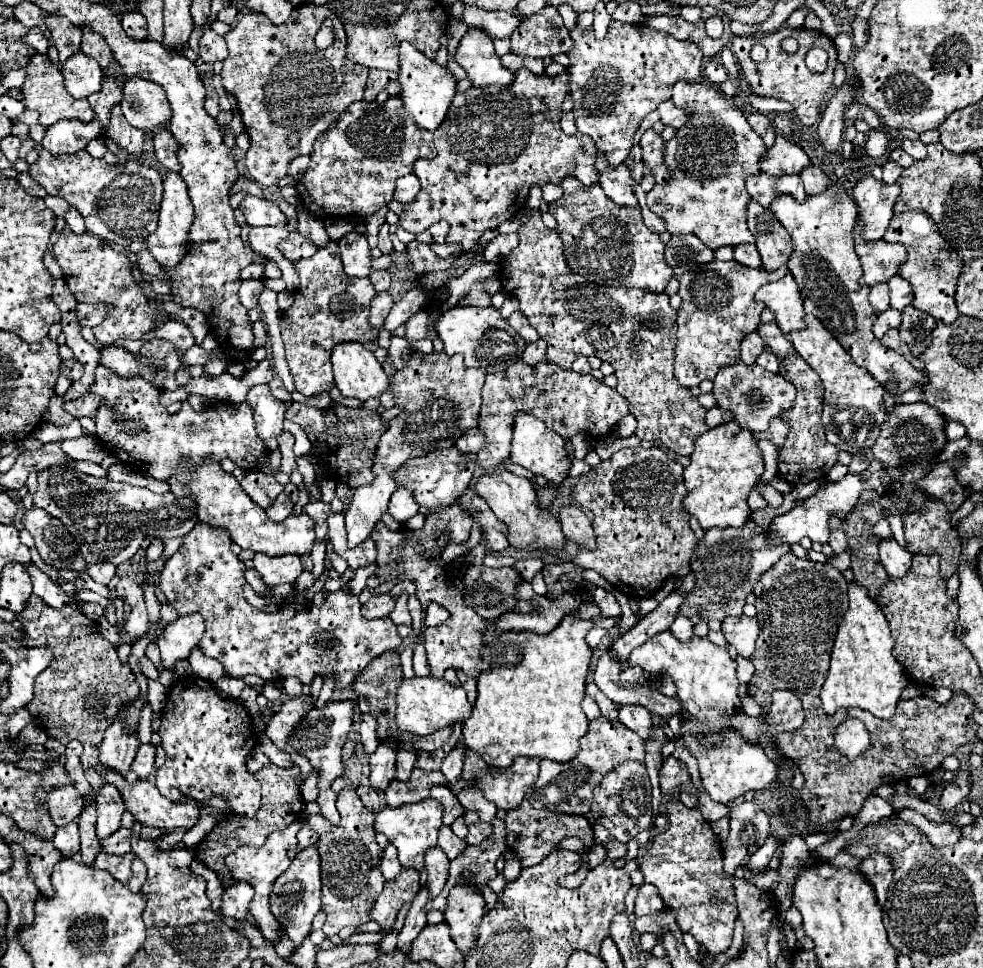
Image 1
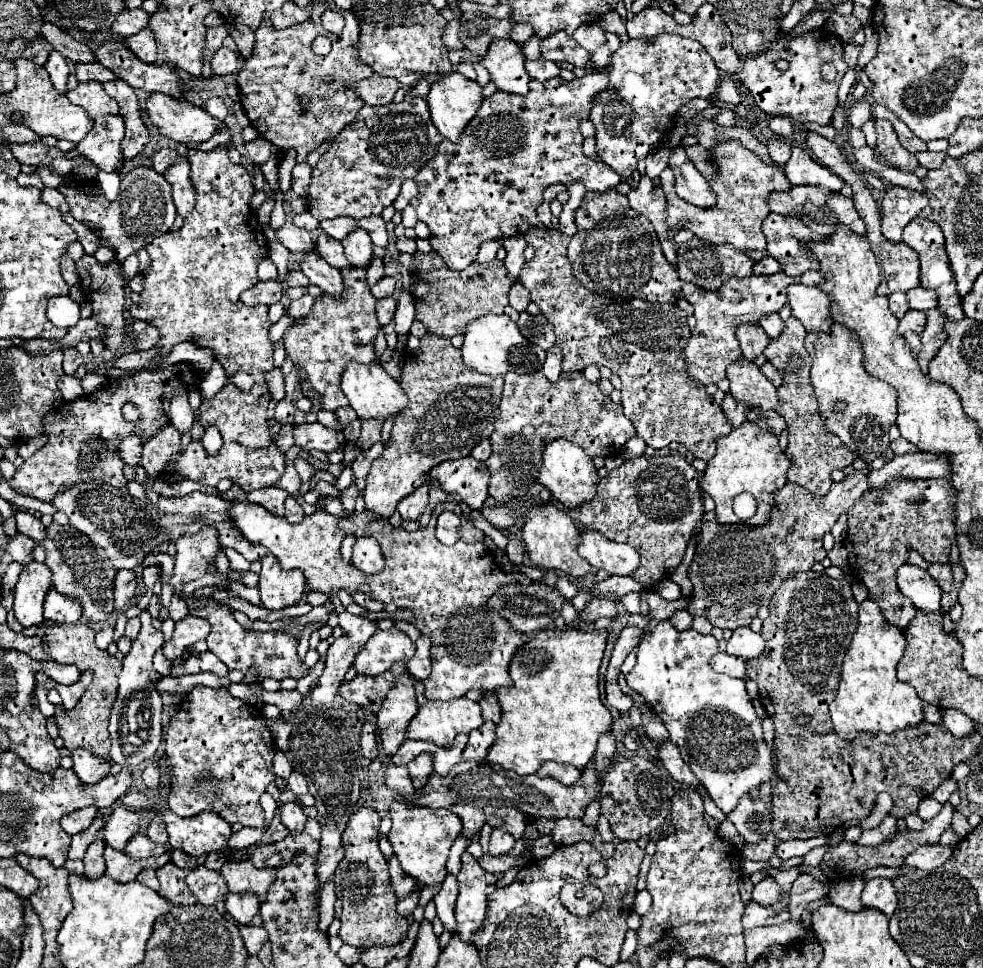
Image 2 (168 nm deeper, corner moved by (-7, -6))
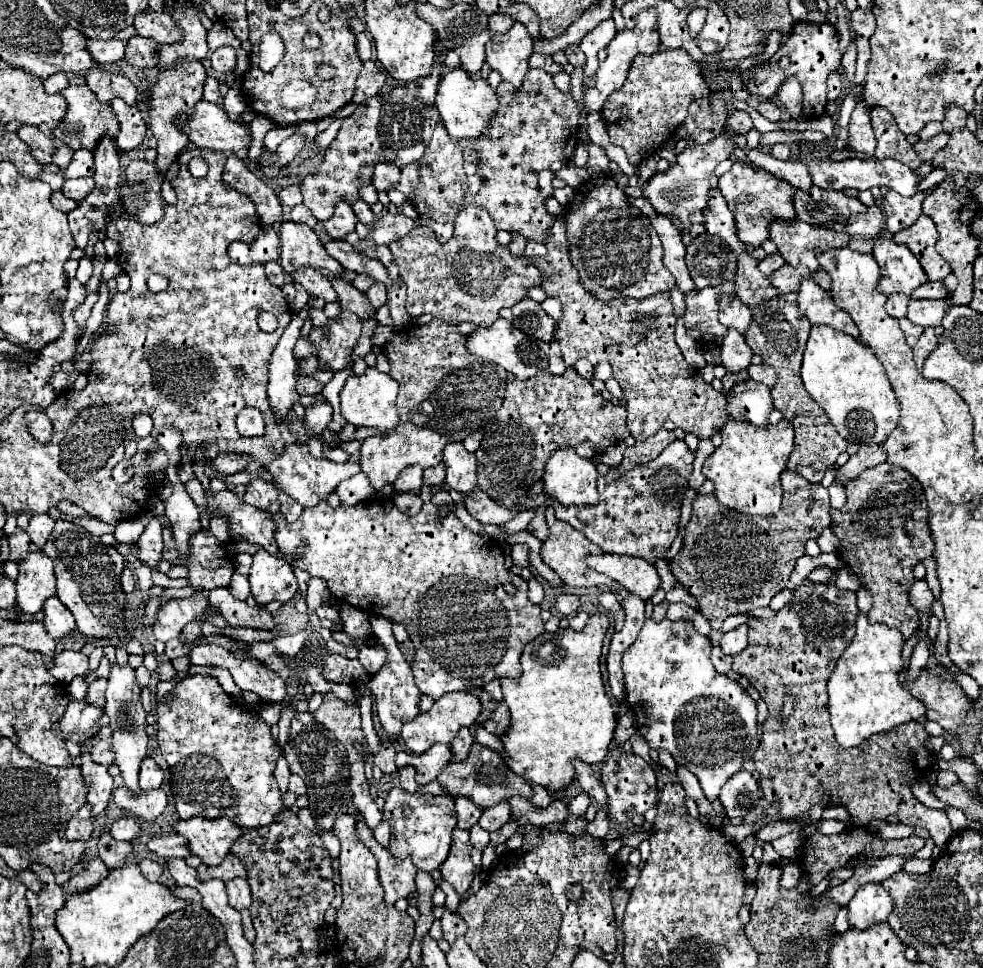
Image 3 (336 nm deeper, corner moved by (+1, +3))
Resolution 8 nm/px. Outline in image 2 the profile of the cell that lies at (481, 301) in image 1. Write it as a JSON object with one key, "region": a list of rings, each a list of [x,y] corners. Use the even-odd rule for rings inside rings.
{"region":[[[415,252],[413,254],[413,268],[411,268],[411,286],[413,286],[413,304],[415,304],[415,320],[423,322],[431,334],[437,336],[445,336],[445,338],[453,338],[455,334],[463,334],[467,324],[471,320],[477,320],[485,314],[503,314],[503,308],[507,306],[507,296],[509,296],[509,288],[515,284],[515,280],[507,274],[507,268],[503,264],[503,260],[491,260],[487,264],[477,264],[471,262],[465,270],[457,272],[457,270],[449,270],[447,264],[443,262],[443,258],[437,252]]]}

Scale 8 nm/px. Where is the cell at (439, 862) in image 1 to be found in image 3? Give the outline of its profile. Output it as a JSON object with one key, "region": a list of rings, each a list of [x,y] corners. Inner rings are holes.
{"region":[[[443,907],[441,927],[443,927],[443,937],[445,937],[449,943],[453,943],[455,937],[465,935],[465,927],[467,927],[467,925],[463,923],[463,919],[461,919],[457,913],[453,913],[453,911],[449,911],[447,907]]]}

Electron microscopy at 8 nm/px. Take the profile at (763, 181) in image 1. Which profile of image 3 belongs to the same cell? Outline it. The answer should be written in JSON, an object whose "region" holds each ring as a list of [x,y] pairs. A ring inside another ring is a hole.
{"region":[[[817,185],[809,191],[795,191],[793,207],[801,221],[825,229],[843,229],[849,215],[867,211],[857,197],[847,197],[843,191],[825,191]]]}

